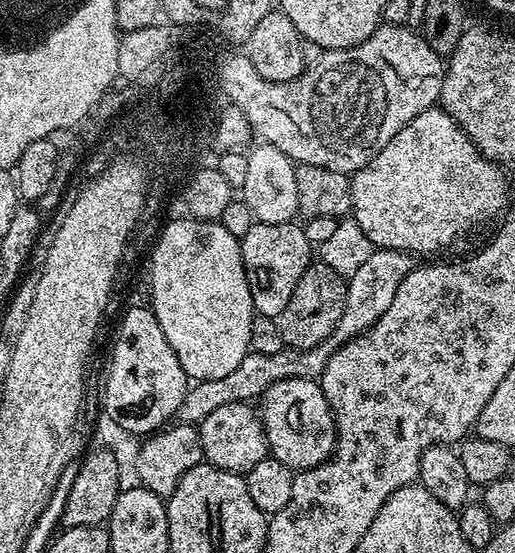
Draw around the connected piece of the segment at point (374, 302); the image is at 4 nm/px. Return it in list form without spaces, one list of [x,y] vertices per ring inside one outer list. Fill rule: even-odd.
[[[374,249],[369,258],[353,272],[353,276],[346,279],[347,290],[345,306],[342,309],[340,320],[334,326],[334,331],[314,345],[312,349],[293,349],[283,347],[273,354],[261,354],[254,351],[244,353],[240,362],[233,371],[216,380],[194,383],[182,401],[178,412],[178,419],[185,424],[197,424],[205,416],[209,416],[216,408],[224,404],[254,401],[277,380],[283,379],[316,379],[324,370],[329,356],[339,347],[343,347],[349,340],[356,338],[378,320],[393,300],[397,287],[416,267],[414,255],[397,249]]]

